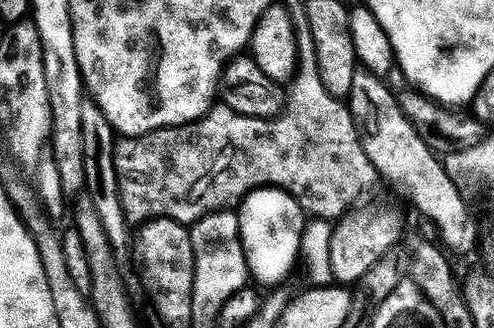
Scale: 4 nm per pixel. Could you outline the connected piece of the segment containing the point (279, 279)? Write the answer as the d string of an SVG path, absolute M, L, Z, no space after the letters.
M263 188L260 190L252 190L246 196L244 204L252 211L252 246L250 248L249 273L252 275L253 281L258 281L259 287L272 286L278 288L286 281L294 270L294 265L299 264L302 252L302 234L306 230L308 223L308 214L304 207L298 202L298 199L287 194L284 190L276 190L273 188Z

